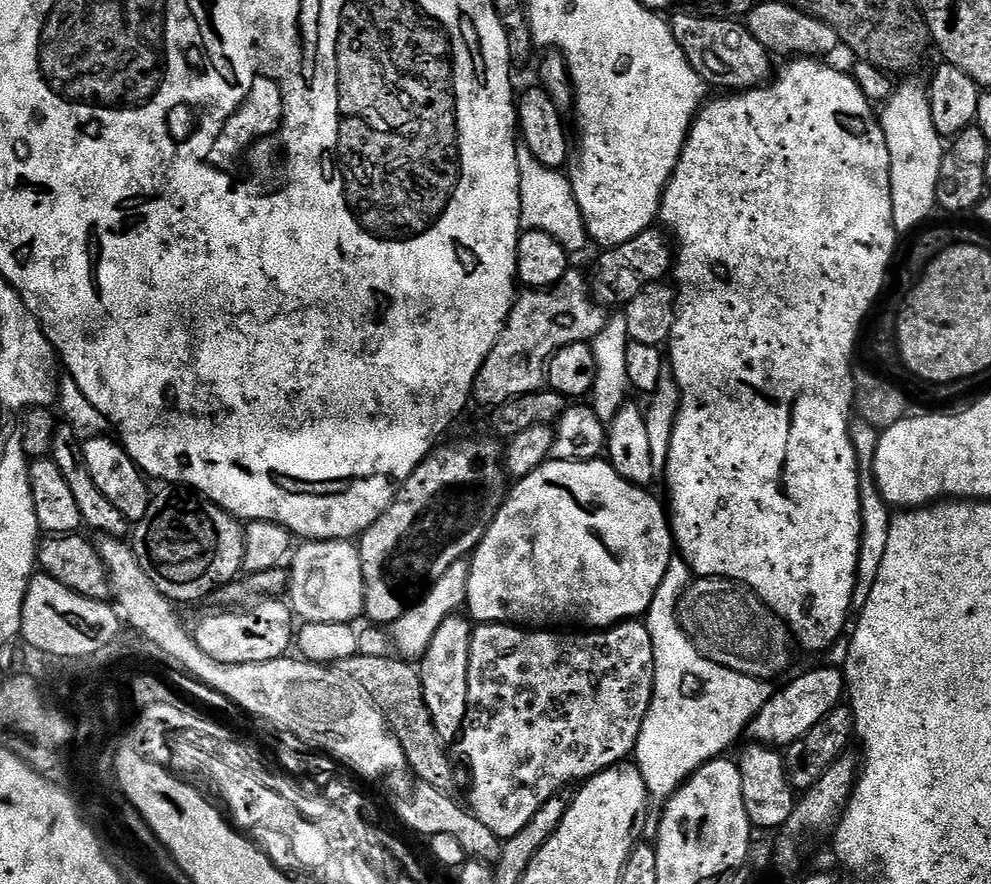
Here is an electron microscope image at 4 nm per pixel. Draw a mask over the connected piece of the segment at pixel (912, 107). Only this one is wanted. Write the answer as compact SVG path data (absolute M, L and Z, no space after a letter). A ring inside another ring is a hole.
M904 84L887 97L884 112L879 113L880 125L886 134L890 150L890 182L892 183L892 209L897 233L904 234L916 228L937 207L936 187L942 166L945 145L934 126L930 114L928 93L916 84Z

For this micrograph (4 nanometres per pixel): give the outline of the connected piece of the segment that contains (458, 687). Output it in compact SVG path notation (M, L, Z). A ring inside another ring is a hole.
M457 614L446 618L446 622L438 626L434 638L430 638L430 646L418 660L422 690L426 706L430 710L430 718L434 722L434 728L446 742L455 741L464 728L468 709L470 642L473 627L473 621L467 615Z

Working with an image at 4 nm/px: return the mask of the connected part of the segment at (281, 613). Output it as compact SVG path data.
M261 598L243 610L220 610L208 616L194 628L196 645L202 654L210 654L223 664L249 664L282 660L289 655L288 647L294 644L294 613L280 598Z

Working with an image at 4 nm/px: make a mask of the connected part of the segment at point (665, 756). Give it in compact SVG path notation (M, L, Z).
M674 558L666 570L666 578L662 578L662 586L654 594L646 613L646 623L650 630L650 642L654 642L654 666L656 681L652 704L644 719L642 730L638 734L638 742L634 753L634 763L640 769L648 787L648 812L646 826L643 827L643 839L654 842L661 830L662 814L669 798L690 779L704 764L723 757L724 752L736 739L745 735L746 729L757 714L766 706L772 696L773 685L766 680L755 680L752 676L738 674L726 666L718 666L703 656L690 642L688 635L680 625L680 599L688 589L690 569L682 558Z

